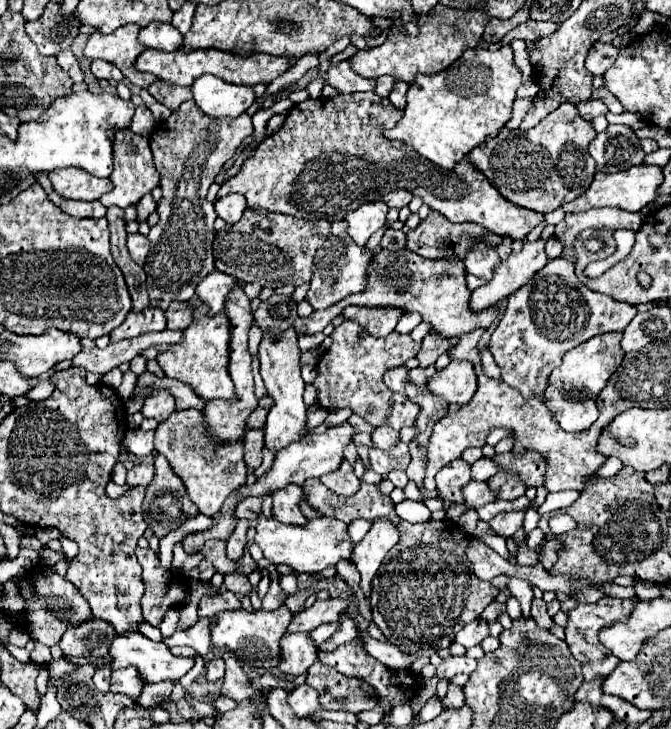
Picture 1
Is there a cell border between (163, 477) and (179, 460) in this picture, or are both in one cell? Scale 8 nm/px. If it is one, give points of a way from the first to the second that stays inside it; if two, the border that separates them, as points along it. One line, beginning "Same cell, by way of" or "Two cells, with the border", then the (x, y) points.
Two cells, with the border (157, 454), (166, 457), (174, 474), (179, 476), (180, 480), (184, 483), (186, 494), (198, 507), (199, 513)

